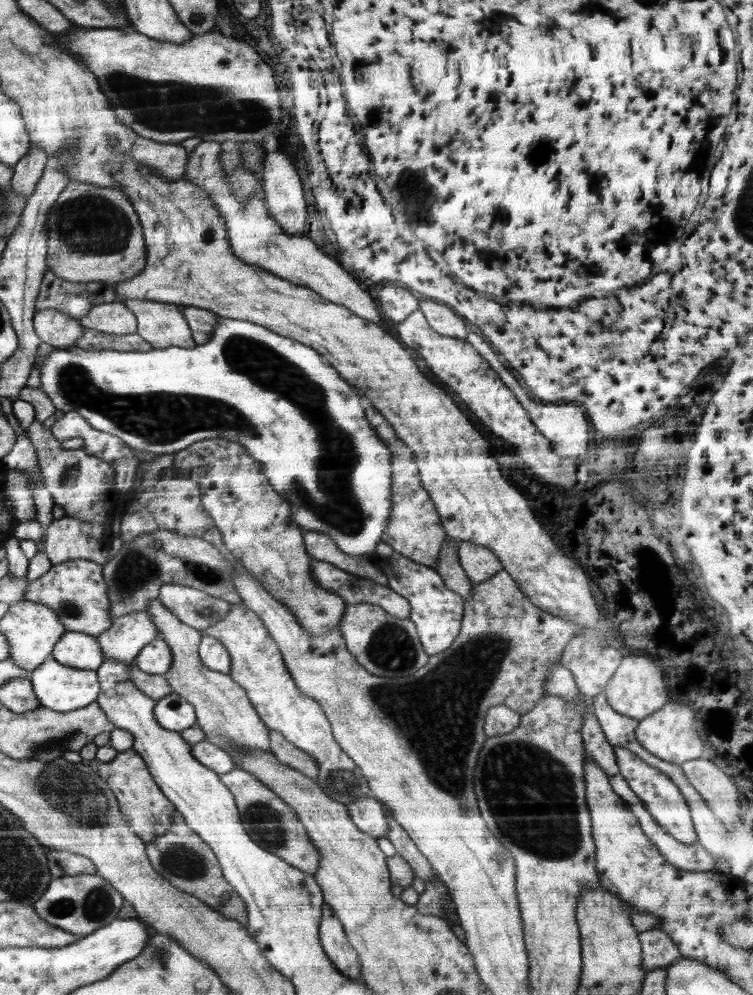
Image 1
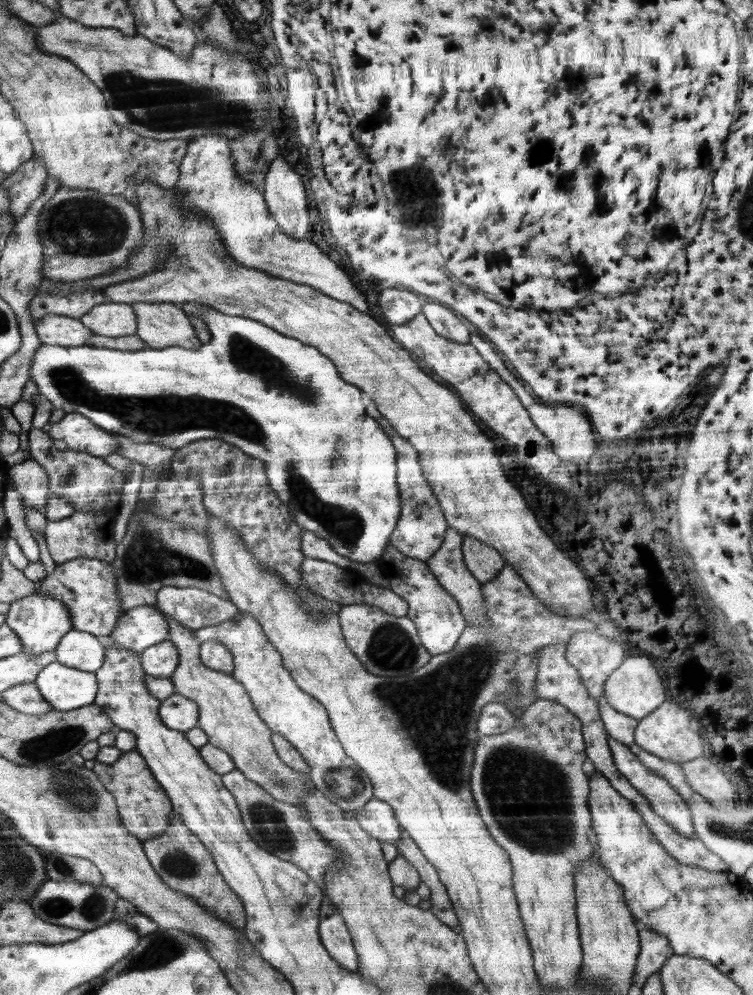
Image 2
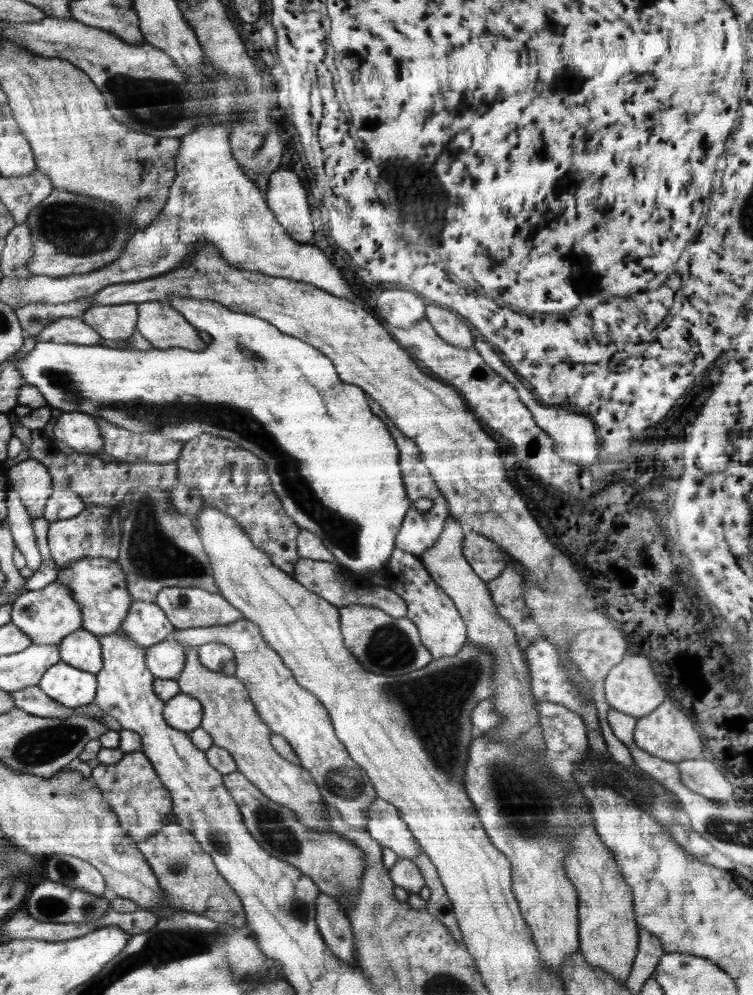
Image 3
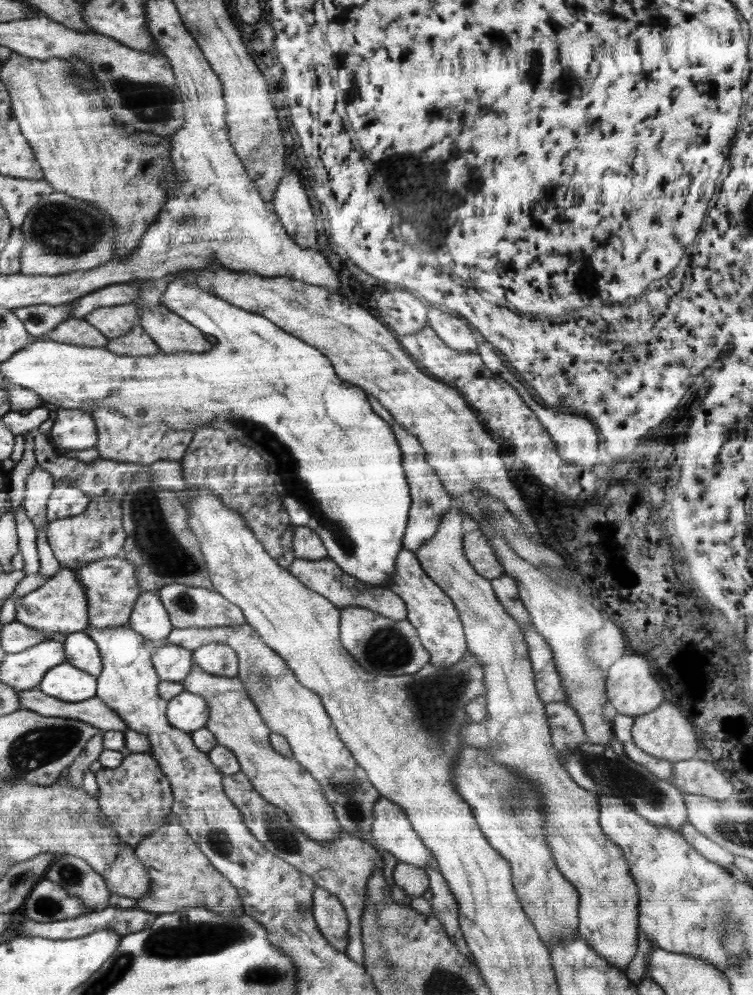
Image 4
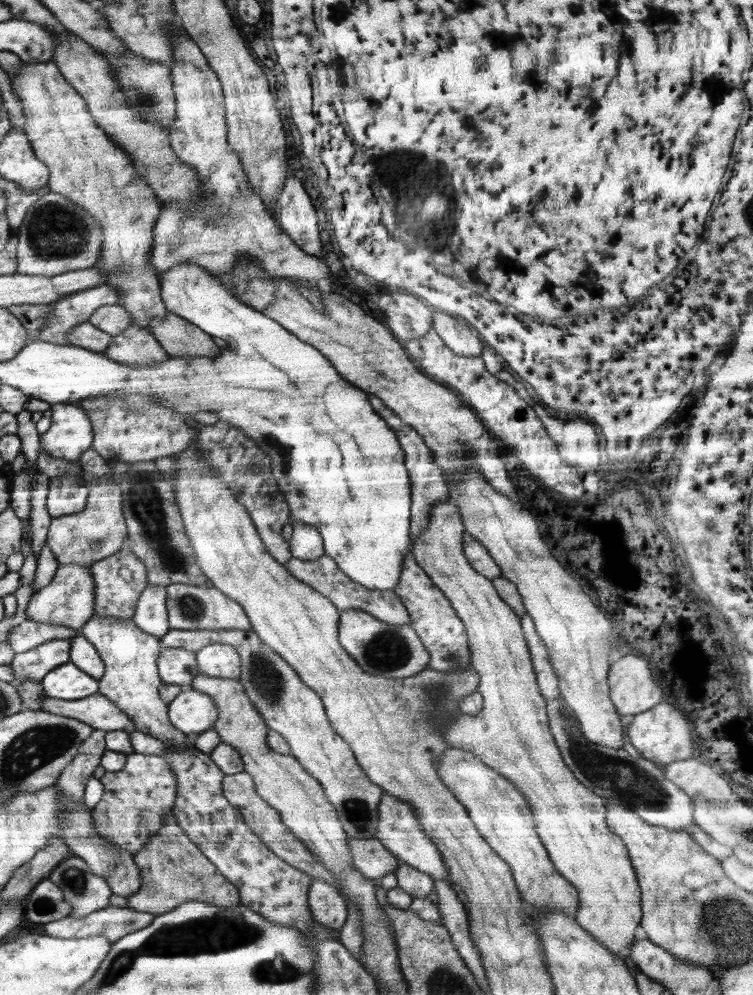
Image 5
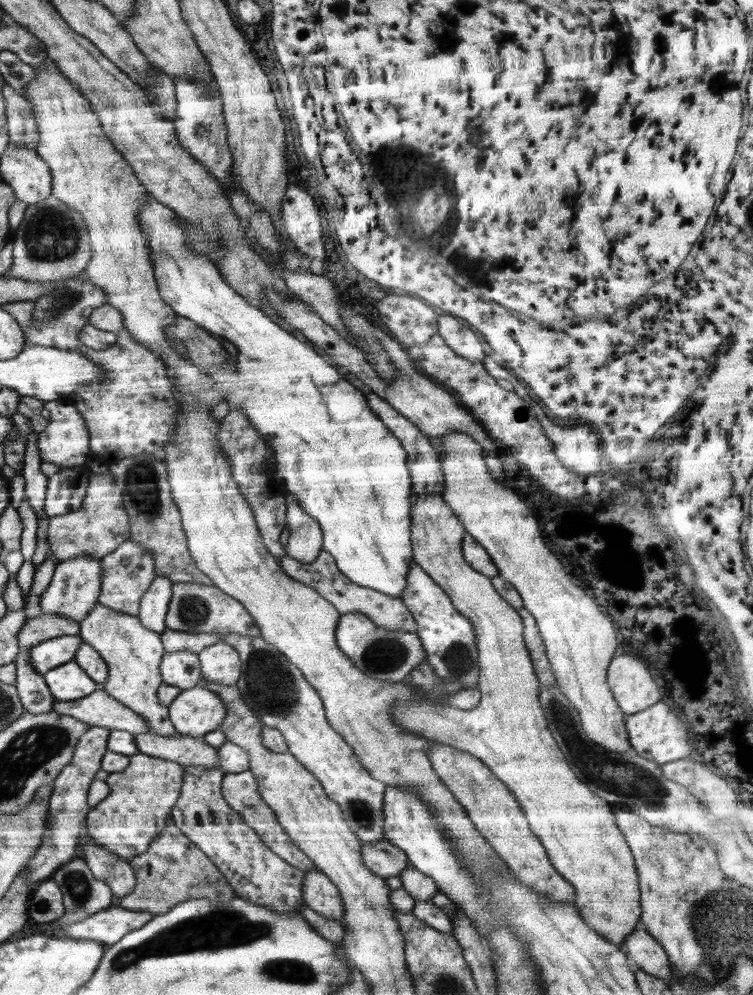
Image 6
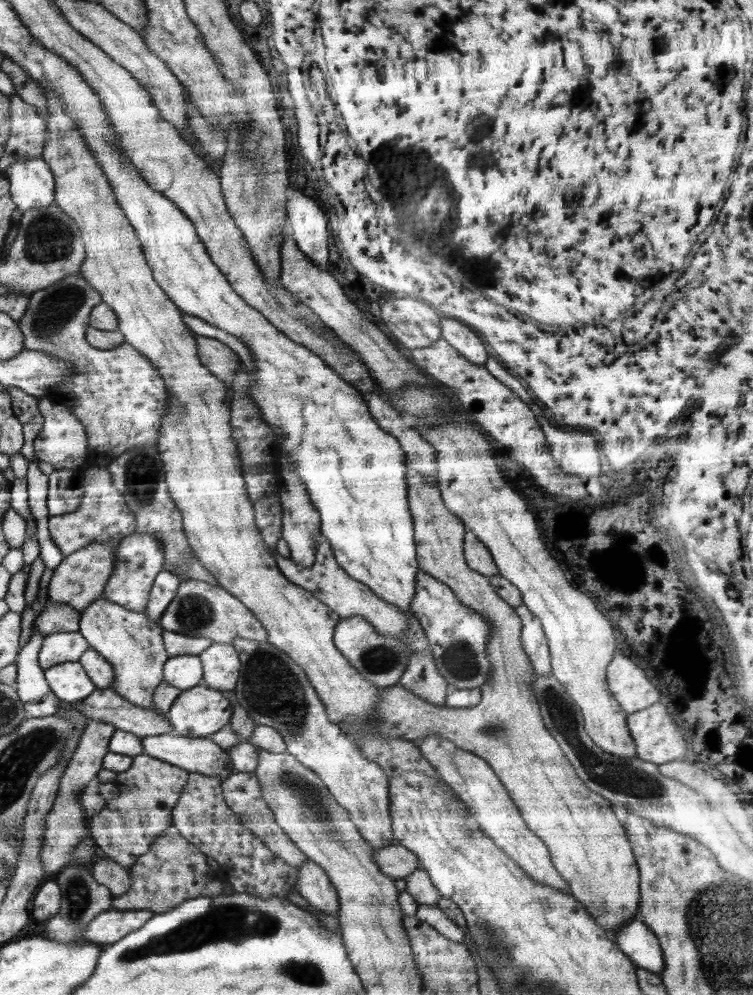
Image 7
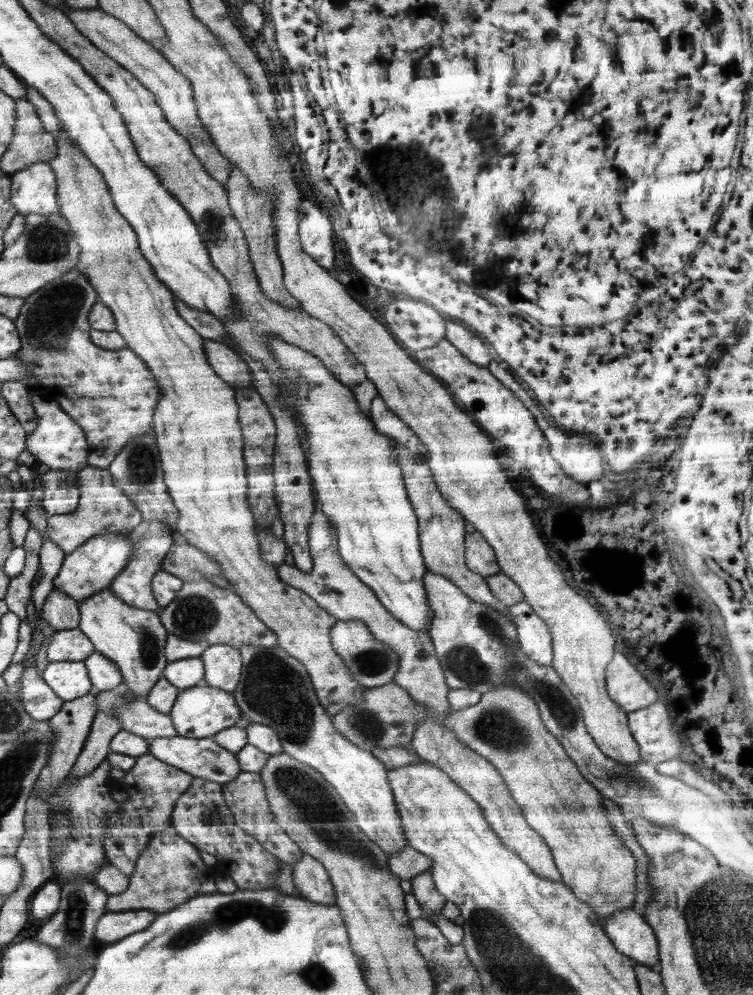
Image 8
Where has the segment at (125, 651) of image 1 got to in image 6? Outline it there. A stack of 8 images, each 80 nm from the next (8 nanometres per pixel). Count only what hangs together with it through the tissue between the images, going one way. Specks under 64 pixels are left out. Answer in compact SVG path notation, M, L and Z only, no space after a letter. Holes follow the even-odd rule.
M165 576L156 577L150 588L144 593L137 617L148 630L156 631L160 636L168 629L167 613L170 609L174 582Z

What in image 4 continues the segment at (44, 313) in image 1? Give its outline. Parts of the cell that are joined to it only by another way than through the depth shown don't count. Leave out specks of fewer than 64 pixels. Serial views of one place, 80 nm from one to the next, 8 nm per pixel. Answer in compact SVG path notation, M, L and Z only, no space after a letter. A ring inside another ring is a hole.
M66 319L44 336L54 342L75 343L76 346L106 347L109 338L84 319Z

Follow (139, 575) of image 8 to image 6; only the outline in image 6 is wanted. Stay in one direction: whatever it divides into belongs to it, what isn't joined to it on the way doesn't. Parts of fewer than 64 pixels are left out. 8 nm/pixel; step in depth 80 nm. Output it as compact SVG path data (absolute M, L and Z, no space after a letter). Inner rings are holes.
M129 539L123 542L114 553L107 554L106 557L100 559L103 565L103 576L99 604L118 610L122 614L137 615L139 613L144 593L156 578L155 558L149 552L150 550L140 546L139 542Z

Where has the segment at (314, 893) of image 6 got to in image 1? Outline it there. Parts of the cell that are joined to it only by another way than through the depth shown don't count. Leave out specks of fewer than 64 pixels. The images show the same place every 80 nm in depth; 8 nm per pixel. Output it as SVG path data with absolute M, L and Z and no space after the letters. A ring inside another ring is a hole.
M326 903L322 905L319 937L324 952L340 973L348 978L361 976L357 952L348 942L344 927L336 918L334 910Z

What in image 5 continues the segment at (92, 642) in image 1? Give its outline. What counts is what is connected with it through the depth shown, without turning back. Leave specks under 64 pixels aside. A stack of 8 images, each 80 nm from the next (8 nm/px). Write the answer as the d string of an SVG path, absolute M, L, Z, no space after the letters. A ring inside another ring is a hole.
M80 633L71 638L70 661L97 679L102 678L106 672L106 664L99 651Z

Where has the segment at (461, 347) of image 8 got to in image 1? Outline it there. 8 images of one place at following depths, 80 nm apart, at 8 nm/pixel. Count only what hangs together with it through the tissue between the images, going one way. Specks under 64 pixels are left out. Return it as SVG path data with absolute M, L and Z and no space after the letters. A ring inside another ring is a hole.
M421 300L419 309L423 312L428 324L445 337L465 339L466 330L471 330L466 328L466 320L458 318L456 311L450 306L444 306L443 303Z

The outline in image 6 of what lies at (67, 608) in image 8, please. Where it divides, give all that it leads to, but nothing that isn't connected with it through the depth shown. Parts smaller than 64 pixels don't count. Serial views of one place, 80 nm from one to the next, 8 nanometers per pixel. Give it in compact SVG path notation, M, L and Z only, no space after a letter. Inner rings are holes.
M40 614L37 617L26 619L16 638L19 650L26 650L49 638L78 634L79 623L59 614Z

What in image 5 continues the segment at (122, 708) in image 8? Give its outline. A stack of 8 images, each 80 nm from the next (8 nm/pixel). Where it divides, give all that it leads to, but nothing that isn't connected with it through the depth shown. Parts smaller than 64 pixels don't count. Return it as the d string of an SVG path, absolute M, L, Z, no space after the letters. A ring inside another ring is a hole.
M99 692L78 700L62 700L42 695L41 704L42 711L74 718L80 723L87 723L93 729L125 731L128 734L136 732L130 716Z

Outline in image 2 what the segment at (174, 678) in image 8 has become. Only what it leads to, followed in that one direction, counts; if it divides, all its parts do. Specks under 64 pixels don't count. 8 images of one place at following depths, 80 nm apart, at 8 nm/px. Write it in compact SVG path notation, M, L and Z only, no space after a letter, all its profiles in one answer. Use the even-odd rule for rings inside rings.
M168 638L142 652L143 669L153 677L169 677L178 666L178 661L178 649Z

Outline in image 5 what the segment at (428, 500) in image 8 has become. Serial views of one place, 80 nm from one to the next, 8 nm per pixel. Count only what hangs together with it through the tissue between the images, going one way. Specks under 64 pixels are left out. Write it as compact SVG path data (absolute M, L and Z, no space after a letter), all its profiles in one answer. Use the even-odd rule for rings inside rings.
M437 502L430 511L429 525L413 542L410 551L418 566L446 595L464 623L471 664L479 674L478 692L482 695L482 711L478 715L460 714L447 727L442 726L442 736L451 748L472 752L486 766L496 770L502 778L515 784L515 789L524 794L533 812L535 829L557 872L564 876L579 894L579 907L575 919L596 940L602 942L614 954L627 957L631 946L640 934L642 909L641 888L636 879L636 870L631 863L626 845L605 823L605 800L580 784L563 761L562 754L549 730L546 700L540 694L536 673L533 669L529 648L525 641L521 617L499 597L493 582L478 574L463 553L465 526L454 502Z

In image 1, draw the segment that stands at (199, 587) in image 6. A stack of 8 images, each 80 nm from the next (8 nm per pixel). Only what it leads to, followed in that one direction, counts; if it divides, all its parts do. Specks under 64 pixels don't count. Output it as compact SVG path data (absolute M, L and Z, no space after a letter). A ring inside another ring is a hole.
M164 585L158 597L184 624L201 632L221 622L232 610L232 604L226 599L186 585Z

